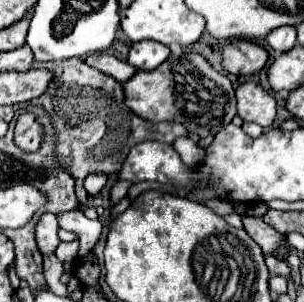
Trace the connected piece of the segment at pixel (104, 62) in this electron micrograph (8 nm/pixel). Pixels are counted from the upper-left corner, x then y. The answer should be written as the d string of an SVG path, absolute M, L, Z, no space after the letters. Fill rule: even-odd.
M92 54L86 58L86 64L106 72L108 76L116 78L118 82L126 82L136 72L136 68L132 68L128 62L122 62L110 54Z

